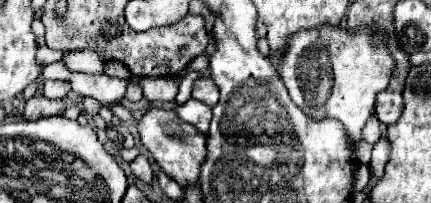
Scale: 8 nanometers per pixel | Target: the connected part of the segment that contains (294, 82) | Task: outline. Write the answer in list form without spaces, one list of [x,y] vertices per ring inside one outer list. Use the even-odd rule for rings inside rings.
[[[306,29],[296,33],[292,41],[288,41],[288,51],[284,51],[284,61],[280,61],[280,77],[288,87],[292,101],[314,121],[322,119],[338,119],[350,137],[350,145],[356,147],[362,141],[362,129],[366,121],[374,115],[376,95],[388,87],[390,75],[394,69],[394,61],[390,51],[386,49],[382,39],[372,39],[370,29],[360,29],[356,33],[348,33],[346,29]]]

